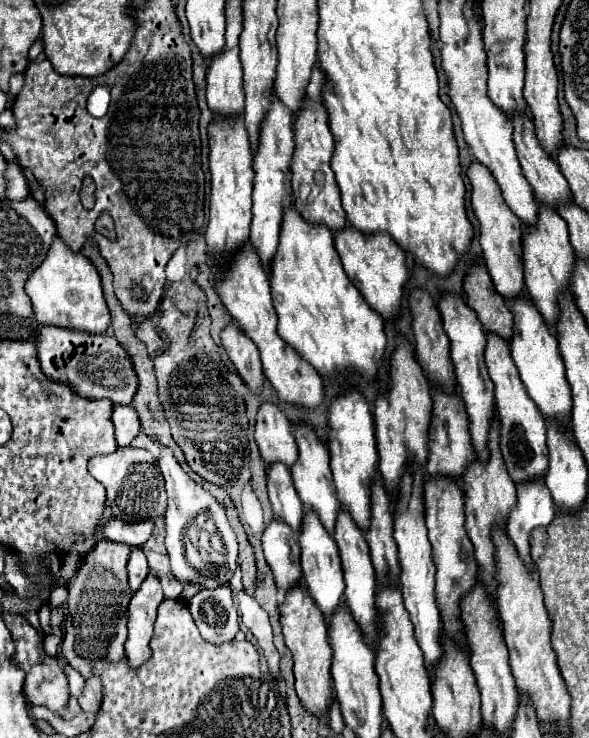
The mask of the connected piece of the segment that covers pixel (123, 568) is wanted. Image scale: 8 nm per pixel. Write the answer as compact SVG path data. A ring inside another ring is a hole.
M97 541L95 549L83 559L77 575L69 581L65 639L61 653L71 667L83 675L93 675L93 663L107 655L111 639L117 635L117 621L129 607L133 591L127 583L127 559L131 547L111 541Z

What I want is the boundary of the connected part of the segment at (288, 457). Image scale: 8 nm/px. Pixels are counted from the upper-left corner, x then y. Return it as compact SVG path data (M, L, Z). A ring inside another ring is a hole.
M263 403L259 407L257 425L255 425L255 441L261 451L261 459L267 467L271 463L283 463L291 467L299 457L291 423L277 405Z

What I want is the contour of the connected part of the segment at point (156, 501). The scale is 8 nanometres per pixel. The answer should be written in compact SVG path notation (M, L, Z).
M119 447L111 455L95 455L89 461L91 475L101 481L107 489L107 501L115 517L123 517L123 513L163 513L167 507L165 481L159 473L159 465L155 457L137 447Z

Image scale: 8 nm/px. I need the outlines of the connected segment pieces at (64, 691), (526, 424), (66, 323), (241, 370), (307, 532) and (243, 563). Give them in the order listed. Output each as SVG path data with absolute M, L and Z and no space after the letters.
M3 611L3 619L13 635L15 641L15 655L13 655L13 665L25 671L25 683L23 683L23 691L25 697L31 705L45 705L47 709L51 709L55 715L63 715L63 711L67 709L69 703L69 679L63 671L61 659L55 655L47 655L43 649L43 641L45 641L45 633L37 631L23 615L19 613L11 613L11 611Z
M487 335L487 349L485 349L485 363L489 369L489 377L495 383L495 407L501 423L501 455L511 479L519 483L543 479L547 475L549 465L549 449L547 449L547 427L545 417L539 413L535 403L525 391L521 377L517 373L515 363L511 361L509 343L501 337Z
M55 237L47 259L27 279L25 291L33 301L39 323L63 329L83 329L83 333L103 333L111 323L97 269L83 253L73 253L59 237Z
M229 323L223 333L223 347L233 361L239 377L245 381L247 389L251 393L261 393L263 391L263 371L261 371L261 361L259 361L259 351L255 343L243 335L235 323Z
M307 511L303 517L299 547L301 547L301 567L303 567L303 579L307 583L307 591L313 597L315 605L325 615L325 619L329 619L339 611L343 603L345 581L343 581L343 569L341 569L341 559L339 559L339 549L335 545L335 539L323 529L323 525L319 523L313 511Z
M225 495L223 503L225 503L225 509L227 509L227 519L229 519L229 523L231 523L233 531L235 531L235 535L237 535L237 541L239 541L239 567L241 567L241 573L243 573L243 587L251 595L251 593L255 593L255 559L253 559L253 547L247 541L247 535L243 531L243 525L239 523L235 505L229 499L229 495Z

